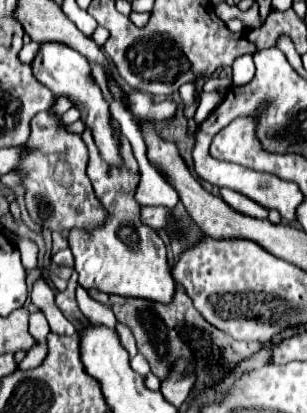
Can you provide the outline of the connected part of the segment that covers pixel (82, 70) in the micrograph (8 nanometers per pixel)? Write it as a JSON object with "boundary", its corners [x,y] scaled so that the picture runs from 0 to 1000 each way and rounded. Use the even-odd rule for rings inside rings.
{"boundary":[[[134,107],[134,121],[127,131],[114,136],[107,145],[107,179],[114,189],[147,203],[186,237],[212,232],[231,242],[231,252],[244,262],[257,262],[264,271],[264,291],[277,295],[277,310],[296,315],[303,324],[303,339],[309,339],[309,354],[329,373],[329,383],[362,397],[368,407],[394,407],[401,402],[401,383],[394,383],[394,363],[388,363],[388,329],[381,329],[381,315],[368,305],[368,286],[362,286],[362,271],[355,271],[355,247],[342,242],[322,203],[309,199],[303,179],[296,179],[296,160],[290,150],[257,131],[244,126],[238,116],[225,111],[205,111],[205,107]]]}

